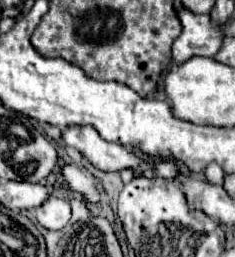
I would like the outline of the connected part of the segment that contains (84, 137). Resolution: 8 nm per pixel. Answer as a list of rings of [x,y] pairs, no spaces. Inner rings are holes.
[[[68,125],[68,127],[64,127],[62,129],[62,141],[70,147],[76,147],[100,171],[122,171],[126,167],[136,169],[136,171],[144,171],[150,167],[166,179],[172,179],[172,171],[178,171],[178,167],[170,161],[148,163],[148,161],[142,161],[138,155],[126,151],[122,145],[104,141],[92,125]]]

